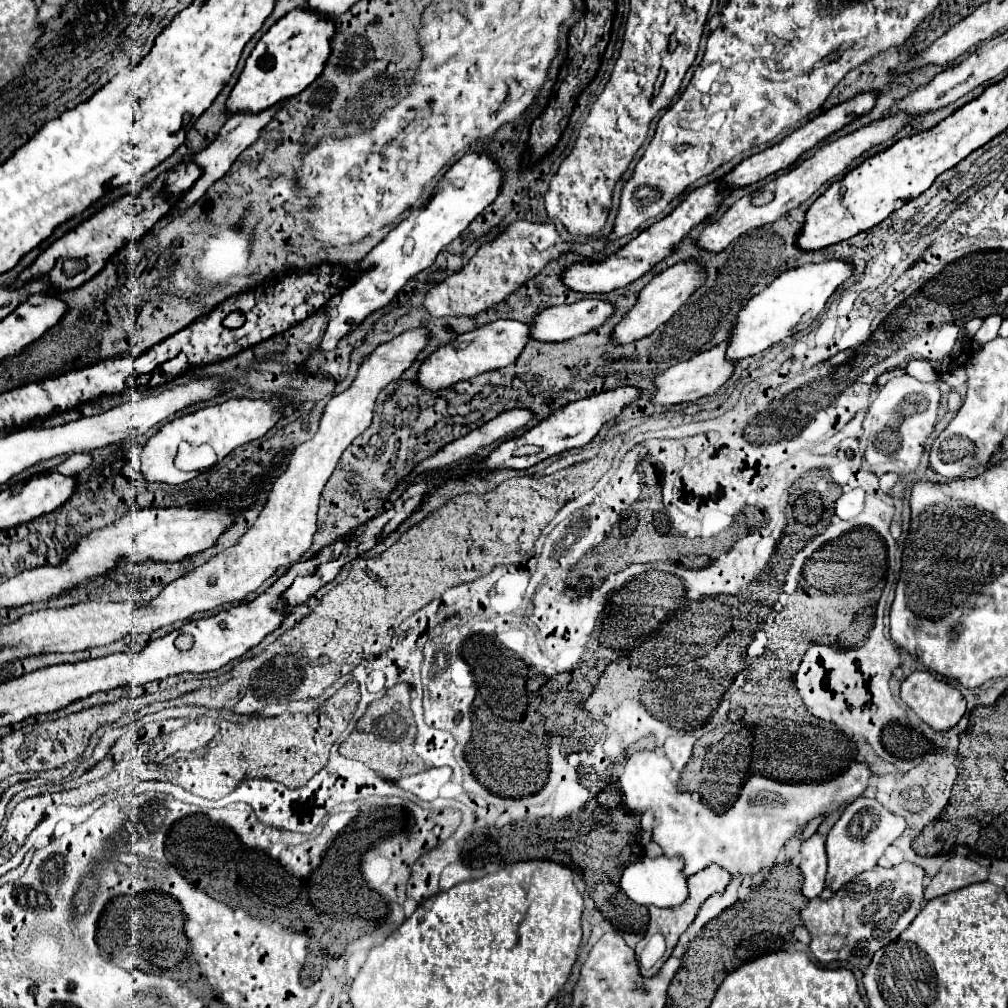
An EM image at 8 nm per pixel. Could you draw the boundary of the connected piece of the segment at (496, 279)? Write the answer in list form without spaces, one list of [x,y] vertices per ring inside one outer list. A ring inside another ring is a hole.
[[[513,221],[507,225],[495,241],[489,241],[477,249],[477,253],[469,259],[469,263],[453,273],[451,277],[437,283],[425,295],[425,307],[433,317],[461,317],[461,315],[477,315],[489,307],[495,307],[503,299],[507,299],[521,283],[537,275],[545,263],[557,259],[563,253],[561,239],[553,224],[539,225],[531,221]]]

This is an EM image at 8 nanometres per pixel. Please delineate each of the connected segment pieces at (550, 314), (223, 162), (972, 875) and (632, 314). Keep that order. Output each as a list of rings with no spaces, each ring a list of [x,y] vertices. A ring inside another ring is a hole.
[[[583,299],[573,305],[547,307],[533,317],[529,325],[529,339],[541,343],[567,341],[603,325],[611,315],[613,305],[601,299]]]
[[[277,103],[277,105],[269,107],[269,109],[259,111],[259,113],[243,113],[243,111],[231,113],[229,121],[223,125],[223,129],[219,131],[217,139],[215,139],[209,147],[205,147],[205,149],[201,149],[199,153],[193,155],[193,161],[195,161],[195,163],[201,163],[201,167],[205,167],[205,175],[197,181],[197,187],[193,187],[193,191],[189,191],[189,195],[185,195],[185,199],[181,199],[181,207],[177,207],[177,211],[173,211],[173,215],[169,215],[169,219],[165,219],[165,223],[161,223],[161,225],[167,225],[171,219],[175,219],[175,215],[183,213],[183,211],[185,211],[187,207],[191,207],[199,197],[203,197],[205,191],[207,191],[217,179],[221,179],[221,177],[229,171],[229,167],[233,165],[233,161],[235,161],[249,145],[253,145],[253,143],[259,139],[261,129],[273,121],[275,113],[277,113],[281,107],[283,107],[283,103]]]
[[[953,855],[927,885],[925,899],[929,901],[941,895],[947,895],[953,889],[961,889],[973,883],[987,881],[987,877],[989,873],[981,865],[977,865],[973,859],[963,857],[963,855]]]
[[[693,259],[687,263],[677,263],[669,269],[665,269],[663,273],[655,275],[637,295],[637,303],[633,305],[631,311],[627,311],[627,315],[613,327],[611,331],[611,343],[613,345],[627,345],[633,343],[641,337],[651,335],[657,327],[661,327],[663,323],[667,323],[675,311],[689,299],[689,295],[693,293],[693,287],[697,287],[697,283],[701,283],[701,279],[705,279],[705,271],[701,271],[701,265],[697,265]]]

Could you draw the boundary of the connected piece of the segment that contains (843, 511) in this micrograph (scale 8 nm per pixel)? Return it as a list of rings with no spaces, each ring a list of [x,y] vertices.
[[[853,489],[843,493],[837,503],[835,503],[835,515],[839,517],[855,517],[863,511],[863,501],[865,501],[865,493],[861,489]]]

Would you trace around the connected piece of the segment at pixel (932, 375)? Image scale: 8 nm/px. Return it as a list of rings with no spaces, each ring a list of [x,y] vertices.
[[[909,361],[905,367],[905,373],[923,383],[933,383],[937,379],[937,373],[933,371],[933,367],[927,361]]]

